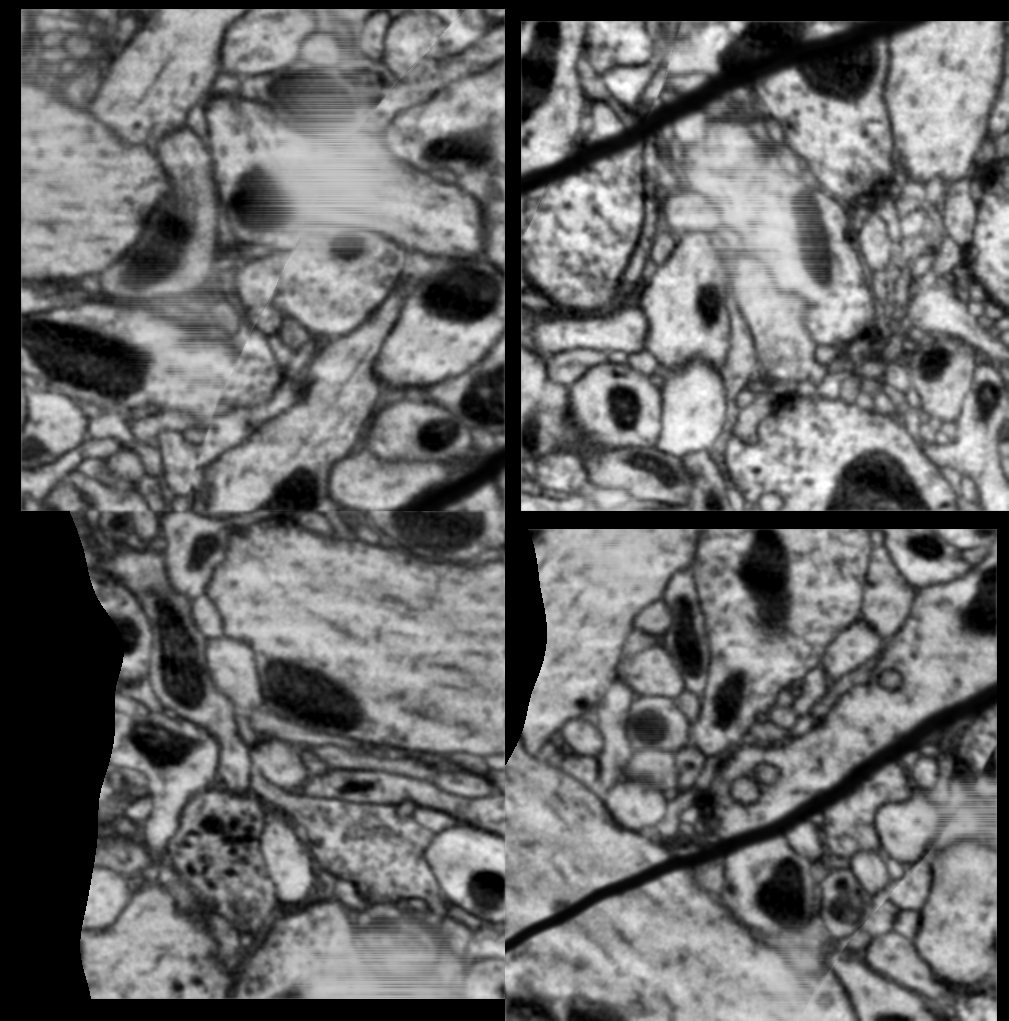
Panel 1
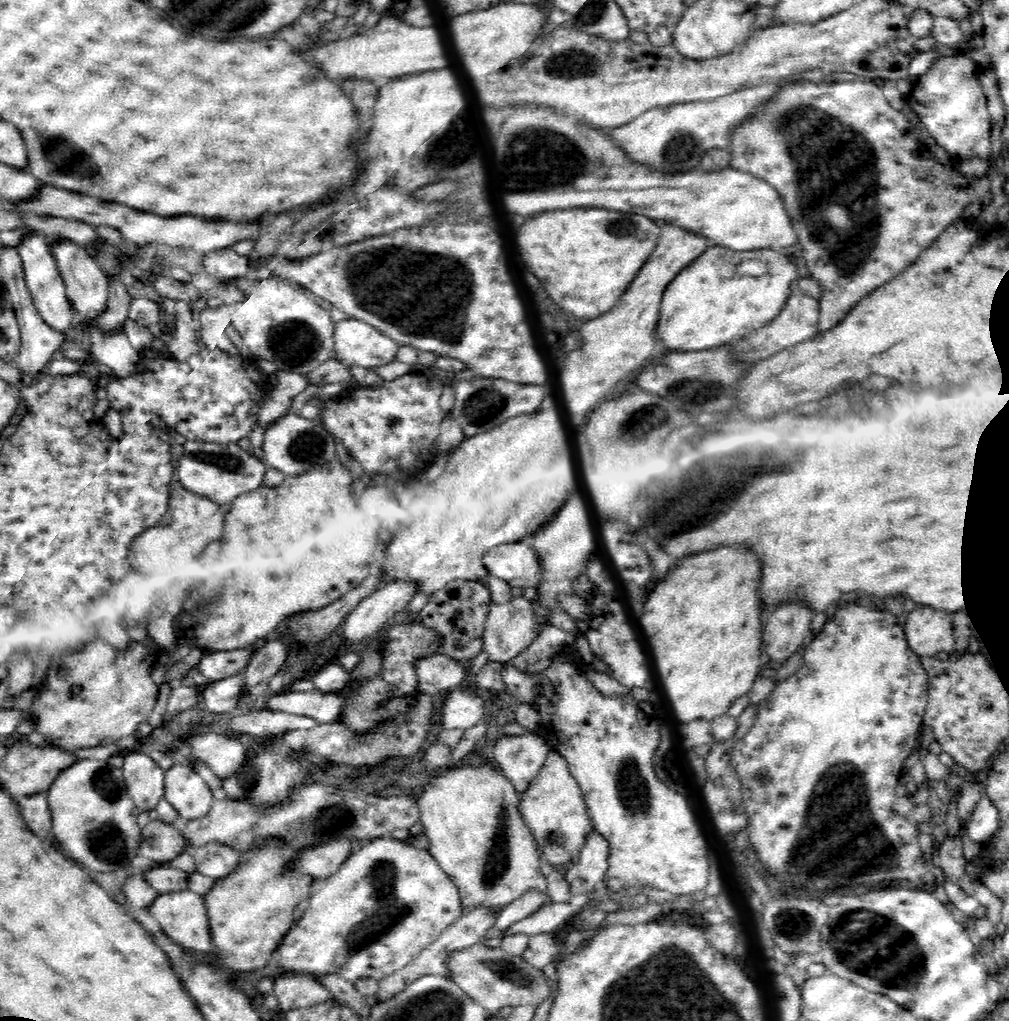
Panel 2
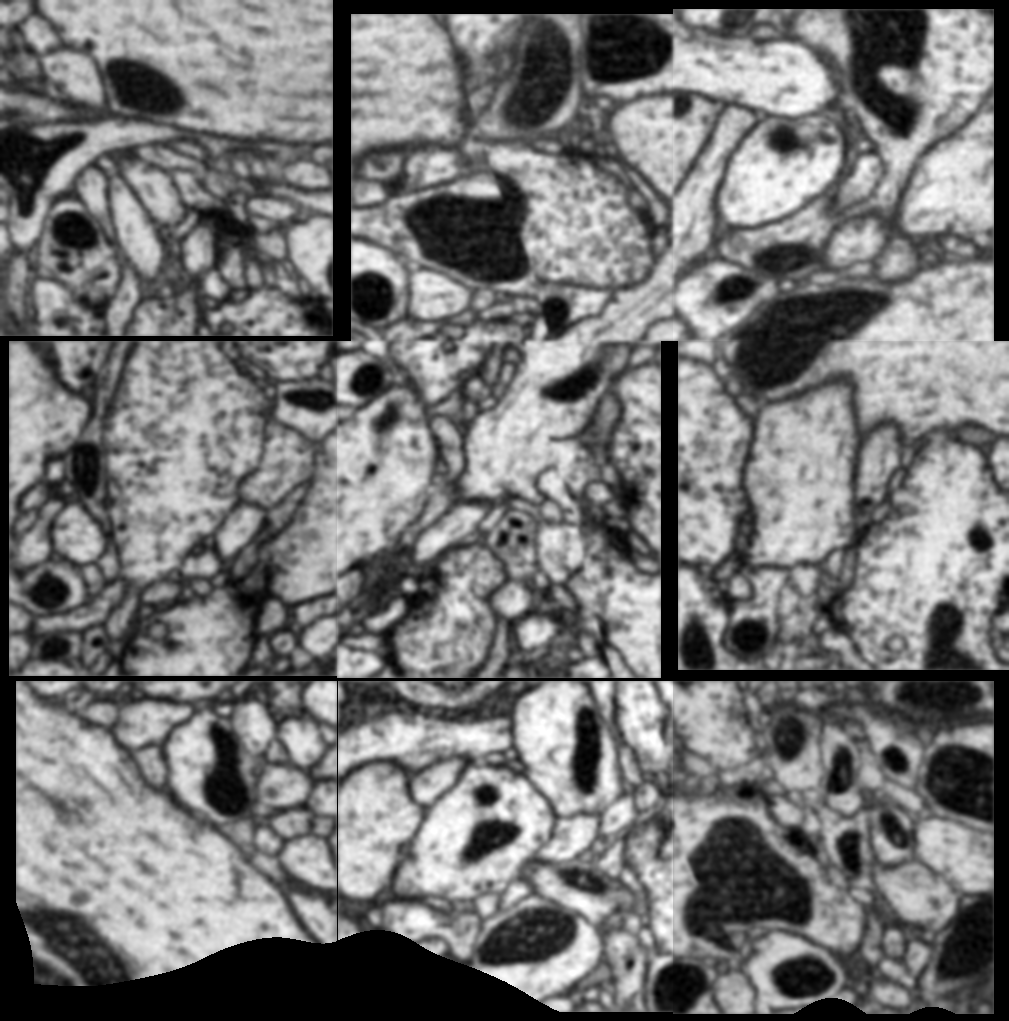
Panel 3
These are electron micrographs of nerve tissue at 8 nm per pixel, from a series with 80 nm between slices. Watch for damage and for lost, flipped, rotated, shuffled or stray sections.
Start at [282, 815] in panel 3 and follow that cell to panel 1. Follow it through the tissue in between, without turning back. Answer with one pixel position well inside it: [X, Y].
[878, 920]

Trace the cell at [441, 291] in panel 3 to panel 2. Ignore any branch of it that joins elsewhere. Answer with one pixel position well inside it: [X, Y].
[357, 344]

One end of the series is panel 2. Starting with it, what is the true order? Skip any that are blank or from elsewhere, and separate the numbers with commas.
2, 3, 1

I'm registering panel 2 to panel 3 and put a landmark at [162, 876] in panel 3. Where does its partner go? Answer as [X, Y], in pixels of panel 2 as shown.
[37, 923]

